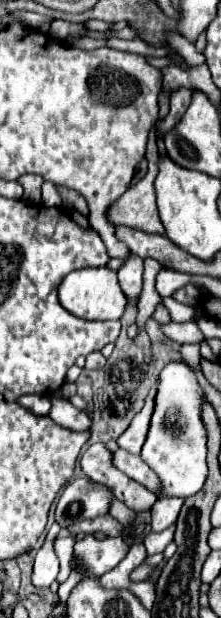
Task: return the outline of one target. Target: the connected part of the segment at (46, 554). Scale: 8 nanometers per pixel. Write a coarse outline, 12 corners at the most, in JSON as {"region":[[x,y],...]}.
{"region":[[54,522],[35,556],[31,582],[47,590],[59,574],[53,544],[61,527]]}

